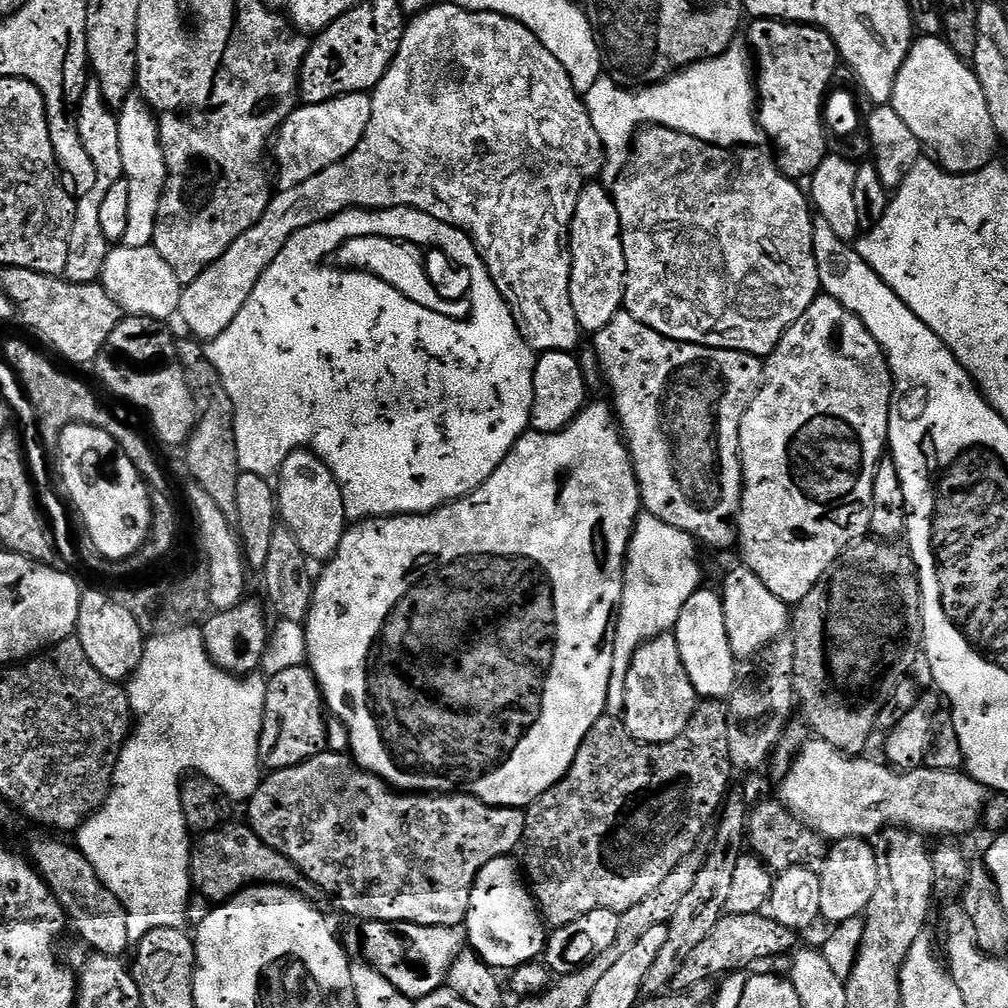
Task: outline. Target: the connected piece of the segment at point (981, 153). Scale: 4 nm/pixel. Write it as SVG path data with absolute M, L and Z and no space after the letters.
M920 36L913 39L912 49L906 54L906 62L902 62L902 70L898 70L896 75L890 106L896 111L898 118L902 118L906 126L910 126L914 138L918 138L927 151L929 148L933 152L929 153L945 172L977 172L997 159L998 139L982 83L973 71L973 65L954 54L947 40L940 36Z

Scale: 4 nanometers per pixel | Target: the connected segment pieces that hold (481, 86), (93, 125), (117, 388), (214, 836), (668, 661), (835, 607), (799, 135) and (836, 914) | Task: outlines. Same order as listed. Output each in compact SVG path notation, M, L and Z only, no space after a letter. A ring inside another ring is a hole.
M436 2L432 7L425 8L423 12L415 13L405 23L398 54L370 95L372 97L370 126L366 126L366 134L362 134L362 142L358 142L356 149L342 162L334 162L334 166L326 166L326 170L314 174L314 178L306 178L306 182L294 186L294 190L277 191L266 206L262 218L258 218L258 222L254 222L254 226L250 226L250 230L246 230L246 234L242 234L242 238L238 238L238 242L234 242L234 246L226 250L226 254L222 254L222 258L206 266L206 270L202 270L202 274L198 274L194 282L183 285L178 320L188 327L187 335L200 342L218 338L218 334L222 334L222 330L226 330L226 326L234 322L234 314L238 314L238 310L246 306L246 298L250 298L250 290L258 286L258 278L262 278L266 266L270 266L270 262L278 258L282 246L286 246L288 239L298 234L298 230L306 230L306 226L314 226L318 222L334 218L335 215L345 212L347 208L386 210L392 207L412 207L414 210L424 211L431 217L438 218L441 222L449 223L450 226L462 229L473 240L486 270L489 271L490 278L494 280L494 286L498 286L502 298L511 306L518 330L533 352L575 353L576 343L582 339L582 333L578 326L578 318L574 318L574 306L570 306L572 215L578 206L578 198L582 190L599 177L596 175L600 171L605 171L606 161L602 138L598 138L598 130L594 130L594 122L590 122L588 107L584 105L584 96L574 90L574 82L570 82L570 74L566 74L562 62L558 62L558 58L554 58L554 54L550 54L550 50L546 50L546 46L538 42L536 35L514 18L493 12L471 12L459 8L455 2L448 2L448 4Z
M89 82L80 99L76 121L78 134L90 154L90 162L94 162L96 167L96 181L94 190L90 190L90 194L76 200L76 217L74 226L70 230L70 250L66 254L66 270L63 274L63 279L69 280L71 284L97 283L110 249L110 241L106 238L106 234L102 234L102 222L98 214L102 210L102 198L106 198L106 190L110 190L110 186L114 186L117 180L121 179L124 171L118 146L116 118L117 113L109 108L108 103L102 98L102 90L95 82Z
M102 354L94 361L94 369L96 368L97 374L100 375L101 382L114 395L121 396L126 403L141 408L148 415L148 420L152 423L152 428L162 443L184 446L188 443L188 437L192 435L192 429L196 427L198 415L196 400L192 397L192 391L186 382L183 371L176 366L164 367L168 366L157 367L160 368L157 372L137 370L135 367L125 366L119 359L108 354ZM123 366L128 368L123 368Z
M225 822L219 828L197 835L192 845L190 874L193 889L213 905L222 904L245 888L257 884L278 884L294 888L309 898L315 897L318 892L297 870L294 862L290 862L290 858L286 858L283 852L266 846L262 838L258 838L258 834L254 834L254 830L244 822Z
M675 635L654 638L636 651L626 674L626 702L622 713L626 730L633 740L642 744L665 744L677 740L682 730L686 730L697 703L698 697L686 674L686 666L682 666L682 654Z
M865 538L847 548L845 548L842 555L833 562L833 564L828 567L826 574L822 574L822 578L818 578L818 582L810 590L810 594L806 594L806 598L802 598L800 603L795 605L794 611L790 616L790 639L794 642L794 674L792 675L792 681L794 682L794 690L796 691L796 699L798 701L799 711L804 711L804 720L803 723L807 725L809 729L813 728L815 739L824 740L830 746L838 749L840 752L845 752L847 756L859 757L861 754L867 753L864 752L868 748L868 739L871 736L874 736L876 732L876 719L878 718L878 710L882 710L882 706L886 706L886 702L892 697L892 692L900 684L900 681L905 679L909 675L908 667L915 662L916 656L918 660L918 653L922 648L922 625L920 623L920 579L916 577L916 567L912 561L911 556L908 554L907 547L901 546L899 548L899 543L889 542L887 540L882 540L879 538Z
M759 18L753 19L751 23L748 40L756 51L758 123L763 135L772 139L772 144L780 155L780 171L793 178L811 177L812 172L818 170L818 166L830 152L824 95L827 94L828 87L834 84L838 67L836 47L827 32L814 28L811 24Z
M838 840L835 841L827 849L826 855L819 865L818 871L820 873L820 885L822 886L822 906L820 907L820 915L826 921L829 920L829 925L835 926L846 922L847 919L852 919L855 916L863 917L865 910L870 906L870 898L874 898L874 890L878 887L878 858L876 857L876 849L868 840Z

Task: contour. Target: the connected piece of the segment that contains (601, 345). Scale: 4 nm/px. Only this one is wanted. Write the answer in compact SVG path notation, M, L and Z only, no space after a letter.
M623 310L614 318L610 318L610 323L602 326L600 332L595 333L594 340L596 340L596 360L600 363L600 372L604 375L609 390L612 391L610 403L614 409L616 423L624 437L624 443L628 445L628 456L632 460L632 468L636 471L643 511L650 513L654 518L662 518L662 522L690 534L692 539L701 545L709 544L712 548L728 548L732 544L733 547L737 543L734 521L740 509L740 499L744 489L744 475L740 461L740 427L750 402L754 402L758 390L764 385L765 361L759 356L751 356L738 350L707 348L701 344L679 344L677 340L666 338L650 326L638 322L638 318L634 318L629 312Z

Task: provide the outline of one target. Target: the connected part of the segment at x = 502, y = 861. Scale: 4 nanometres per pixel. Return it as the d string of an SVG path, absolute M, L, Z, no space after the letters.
M506 855L486 862L470 894L466 940L471 951L477 952L494 970L511 970L533 963L543 953L546 943L546 921L540 915L536 897L522 879L517 861L515 864L512 859Z

